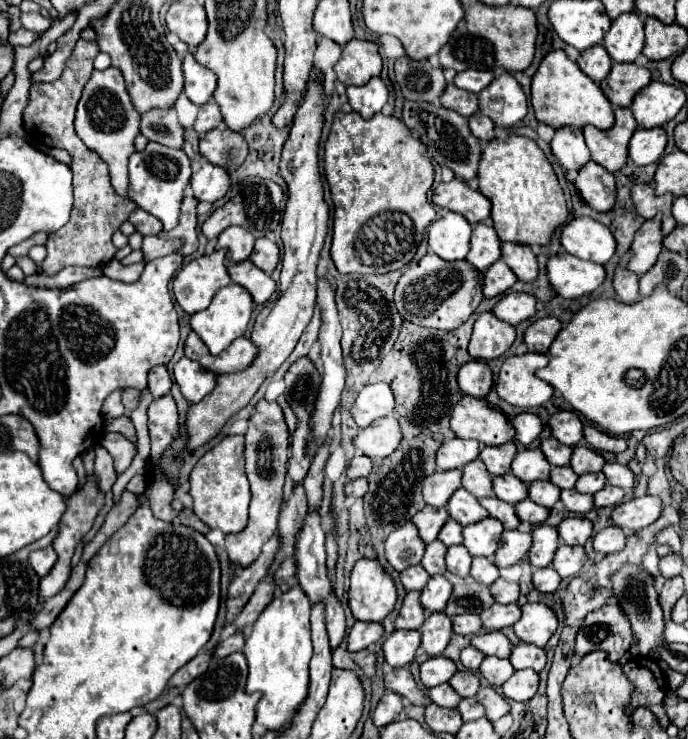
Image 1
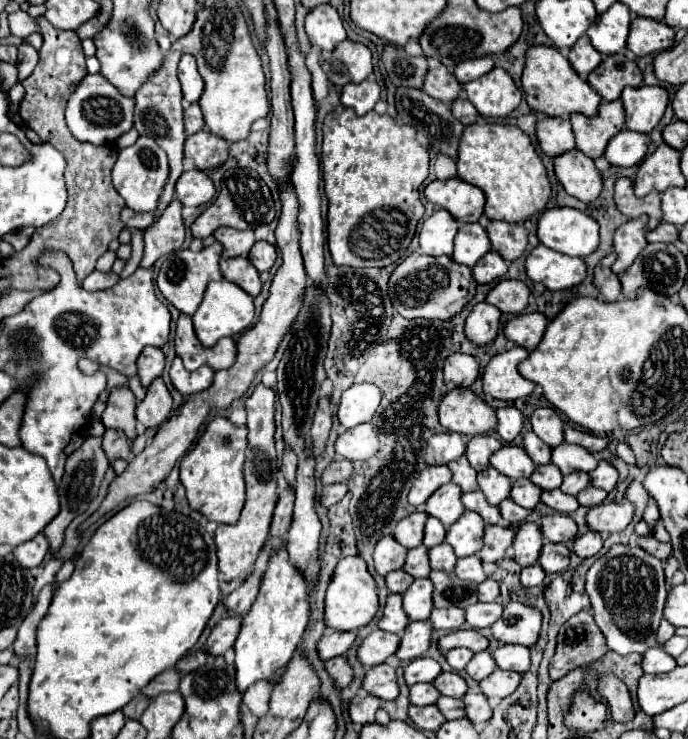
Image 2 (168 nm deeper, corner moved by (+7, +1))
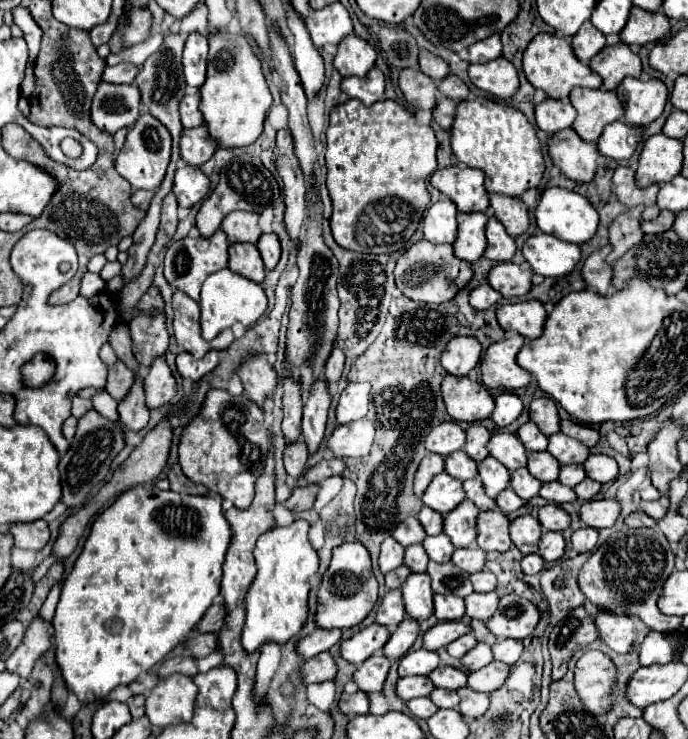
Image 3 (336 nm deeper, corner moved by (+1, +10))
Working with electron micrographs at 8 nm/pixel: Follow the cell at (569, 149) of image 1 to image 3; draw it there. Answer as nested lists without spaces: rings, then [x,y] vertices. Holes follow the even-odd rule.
[[[547,97],[539,105],[535,105],[535,121],[537,127],[543,129],[547,135],[553,135],[555,131],[567,129],[575,121],[575,109],[567,99],[551,99]]]

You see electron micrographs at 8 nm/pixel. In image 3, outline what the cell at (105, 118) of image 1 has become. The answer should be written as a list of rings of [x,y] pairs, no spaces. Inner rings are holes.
[[[99,83],[93,97],[91,119],[107,133],[115,133],[121,127],[131,127],[139,117],[139,99],[141,95],[135,85]]]

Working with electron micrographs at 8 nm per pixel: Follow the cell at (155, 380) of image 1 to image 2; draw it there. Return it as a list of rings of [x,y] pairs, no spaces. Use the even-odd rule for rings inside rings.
[[[145,348],[145,350],[141,352],[141,358],[137,360],[141,384],[147,388],[155,378],[161,376],[163,366],[165,366],[165,356],[163,356],[163,352],[157,350],[157,348]]]

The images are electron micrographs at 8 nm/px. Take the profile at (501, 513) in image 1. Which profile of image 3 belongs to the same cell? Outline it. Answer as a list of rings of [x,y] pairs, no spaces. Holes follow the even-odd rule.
[[[479,477],[469,479],[469,481],[463,481],[463,489],[465,489],[465,493],[467,493],[467,499],[471,499],[471,501],[479,507],[479,511],[497,509],[495,501],[493,501],[491,497],[487,497],[487,493],[485,493],[485,489],[483,489]]]

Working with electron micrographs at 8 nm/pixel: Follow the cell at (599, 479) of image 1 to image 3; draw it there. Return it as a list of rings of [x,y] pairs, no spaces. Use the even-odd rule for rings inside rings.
[[[561,465],[561,473],[559,473],[559,483],[567,485],[567,487],[575,487],[579,481],[585,479],[585,469],[583,465]]]

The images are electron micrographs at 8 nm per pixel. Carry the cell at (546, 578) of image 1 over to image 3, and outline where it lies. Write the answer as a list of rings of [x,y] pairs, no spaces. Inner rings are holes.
[[[525,555],[523,557],[523,561],[521,561],[521,569],[523,569],[523,573],[527,573],[527,575],[537,575],[541,569],[543,569],[543,559],[541,559],[541,555]]]

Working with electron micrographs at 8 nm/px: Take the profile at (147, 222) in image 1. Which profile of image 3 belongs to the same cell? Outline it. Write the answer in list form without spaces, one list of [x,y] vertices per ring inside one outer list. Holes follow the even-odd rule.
[[[133,191],[133,195],[131,195],[131,203],[143,211],[149,209],[151,199],[153,199],[153,191]]]

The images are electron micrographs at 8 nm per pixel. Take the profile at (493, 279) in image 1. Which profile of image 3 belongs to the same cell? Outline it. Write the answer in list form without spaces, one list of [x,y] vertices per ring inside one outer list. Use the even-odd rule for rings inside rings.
[[[491,213],[485,225],[485,235],[487,235],[485,257],[495,263],[511,261],[511,257],[515,255],[515,239],[505,231],[505,227]]]

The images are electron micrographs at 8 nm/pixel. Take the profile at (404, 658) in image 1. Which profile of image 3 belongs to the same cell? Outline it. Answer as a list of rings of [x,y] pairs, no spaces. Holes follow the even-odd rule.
[[[373,623],[355,633],[351,639],[341,641],[339,655],[353,665],[361,665],[367,657],[371,657],[371,653],[383,649],[389,635],[391,635],[389,629],[383,629],[381,625]]]

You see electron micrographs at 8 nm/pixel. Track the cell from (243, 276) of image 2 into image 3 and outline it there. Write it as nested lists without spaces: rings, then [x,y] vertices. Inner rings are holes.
[[[233,243],[229,245],[229,269],[251,281],[261,283],[265,277],[265,267],[257,245],[253,243]]]

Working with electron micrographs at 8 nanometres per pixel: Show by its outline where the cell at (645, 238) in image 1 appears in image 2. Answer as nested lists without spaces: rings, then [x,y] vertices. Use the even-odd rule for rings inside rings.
[[[647,216],[629,220],[615,232],[613,248],[619,256],[615,260],[615,264],[611,266],[611,270],[615,274],[623,274],[635,262],[635,258],[643,252],[643,248],[647,246],[645,232],[647,232]]]

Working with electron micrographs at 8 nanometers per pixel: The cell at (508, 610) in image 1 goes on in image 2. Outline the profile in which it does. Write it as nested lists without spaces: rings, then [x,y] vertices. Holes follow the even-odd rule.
[[[477,602],[477,604],[469,606],[465,612],[467,612],[465,620],[471,628],[489,628],[501,618],[503,606],[499,602],[493,602],[493,604]]]

